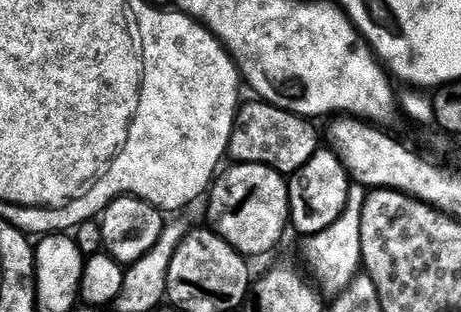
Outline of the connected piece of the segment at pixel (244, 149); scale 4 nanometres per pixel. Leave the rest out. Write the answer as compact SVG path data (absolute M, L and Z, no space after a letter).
M251 99L235 116L233 135L227 148L230 160L240 165L264 165L284 175L295 173L305 167L305 163L309 163L321 147L321 141L311 125L314 124L308 118L273 107L266 101Z

